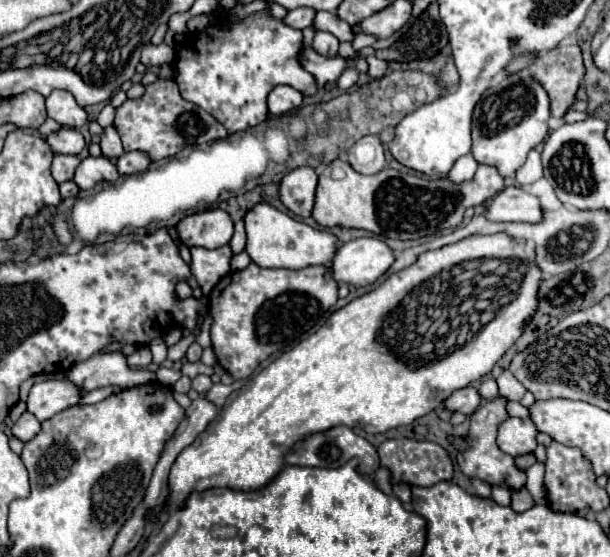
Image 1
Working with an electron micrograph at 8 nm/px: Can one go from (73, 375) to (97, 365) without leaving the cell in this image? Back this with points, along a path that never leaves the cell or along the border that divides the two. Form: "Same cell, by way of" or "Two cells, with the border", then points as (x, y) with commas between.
Same cell, by way of (85, 373)

